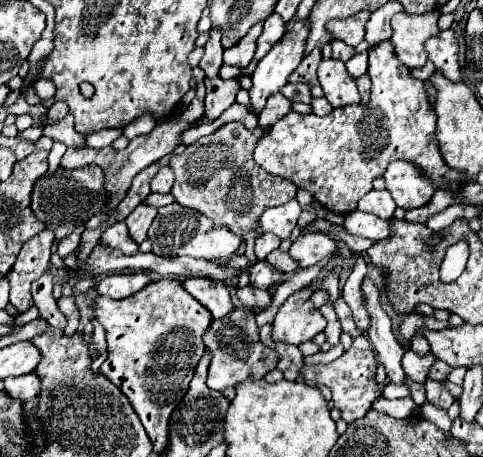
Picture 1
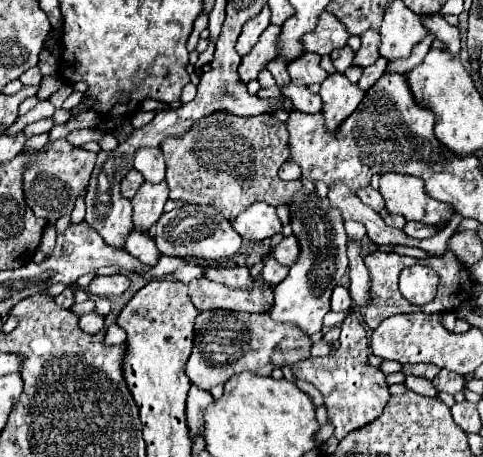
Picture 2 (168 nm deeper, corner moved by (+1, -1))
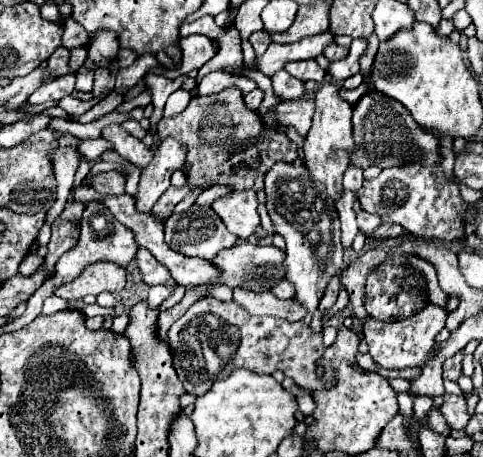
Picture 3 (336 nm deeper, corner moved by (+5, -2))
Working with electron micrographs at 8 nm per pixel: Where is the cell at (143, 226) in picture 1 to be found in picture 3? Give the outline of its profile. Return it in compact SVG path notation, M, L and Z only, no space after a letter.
M166 138L160 142L158 152L154 154L154 160L142 168L142 176L138 182L138 192L134 196L138 212L152 212L152 206L170 186L170 176L174 170L184 166L186 148L182 148L180 142L174 138Z

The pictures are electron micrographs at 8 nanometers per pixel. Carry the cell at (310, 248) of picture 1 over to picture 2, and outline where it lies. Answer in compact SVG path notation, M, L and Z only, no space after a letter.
M294 235L284 237L276 247L270 247L268 255L272 255L280 265L294 263L294 259L298 255L298 239L294 239Z

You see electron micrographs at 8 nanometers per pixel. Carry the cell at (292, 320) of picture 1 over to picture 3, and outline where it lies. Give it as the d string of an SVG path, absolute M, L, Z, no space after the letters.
M286 162L274 164L272 170L266 174L264 192L268 196L266 208L274 222L274 228L286 240L286 278L296 290L294 300L298 300L298 304L308 310L302 322L310 324L312 314L318 310L320 298L326 290L326 284L342 268L344 248L340 244L340 220L334 208L334 200L326 196L324 186L312 180L310 172L304 166L292 166Z

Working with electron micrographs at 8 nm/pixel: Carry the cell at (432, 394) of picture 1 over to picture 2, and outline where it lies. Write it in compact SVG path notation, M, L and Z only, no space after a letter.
M440 369L440 373L436 375L436 379L432 381L440 391L446 391L450 395L458 393L464 389L466 385L466 379L464 375L458 375L458 373L452 373L452 371L446 371L446 369Z

